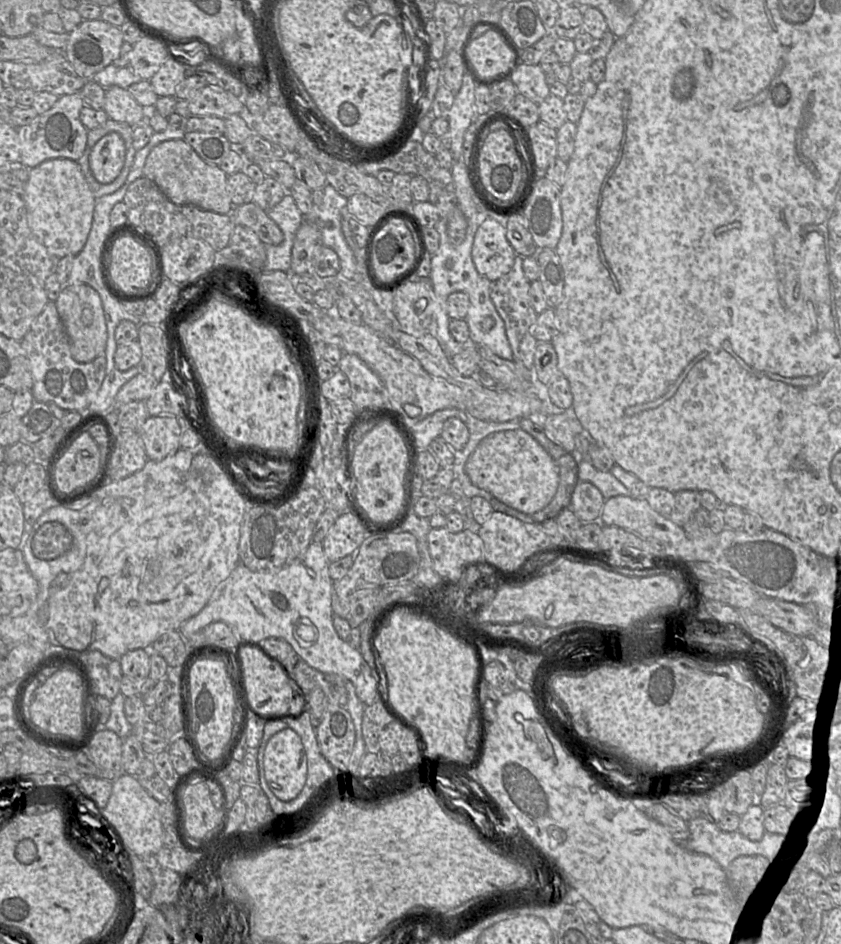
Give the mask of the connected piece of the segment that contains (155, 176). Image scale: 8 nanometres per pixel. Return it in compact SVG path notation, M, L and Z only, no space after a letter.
M168 140L149 153L143 176L154 182L177 205L194 205L206 211L229 215L234 206L228 192L227 174L217 165L203 161L184 140Z

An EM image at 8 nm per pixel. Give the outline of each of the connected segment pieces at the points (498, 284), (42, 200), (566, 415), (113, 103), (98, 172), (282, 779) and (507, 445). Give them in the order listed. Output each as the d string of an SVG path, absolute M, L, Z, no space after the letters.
M516 254L512 269L495 282L492 282L490 296L497 312L504 321L506 335L513 352L513 361L533 370L534 355L538 344L533 334L533 327L538 314L531 304L529 294L531 282L524 274L523 259L522 256Z
M50 159L31 168L22 197L32 233L52 256L62 258L81 252L91 230L96 199L78 161Z
M573 410L547 416L543 419L542 426L547 435L568 453L576 452L576 436L586 434Z
M113 86L105 89L103 110L109 119L136 126L144 120L144 107L130 95L127 89Z
M111 132L103 136L89 151L89 166L94 178L102 184L113 182L125 161L126 145L122 136Z
M290 727L275 733L264 753L266 781L281 801L291 801L307 779L307 755L300 736Z
M526 431L495 432L485 437L466 460L464 471L477 487L527 515L546 508L559 486L559 468L547 451Z

